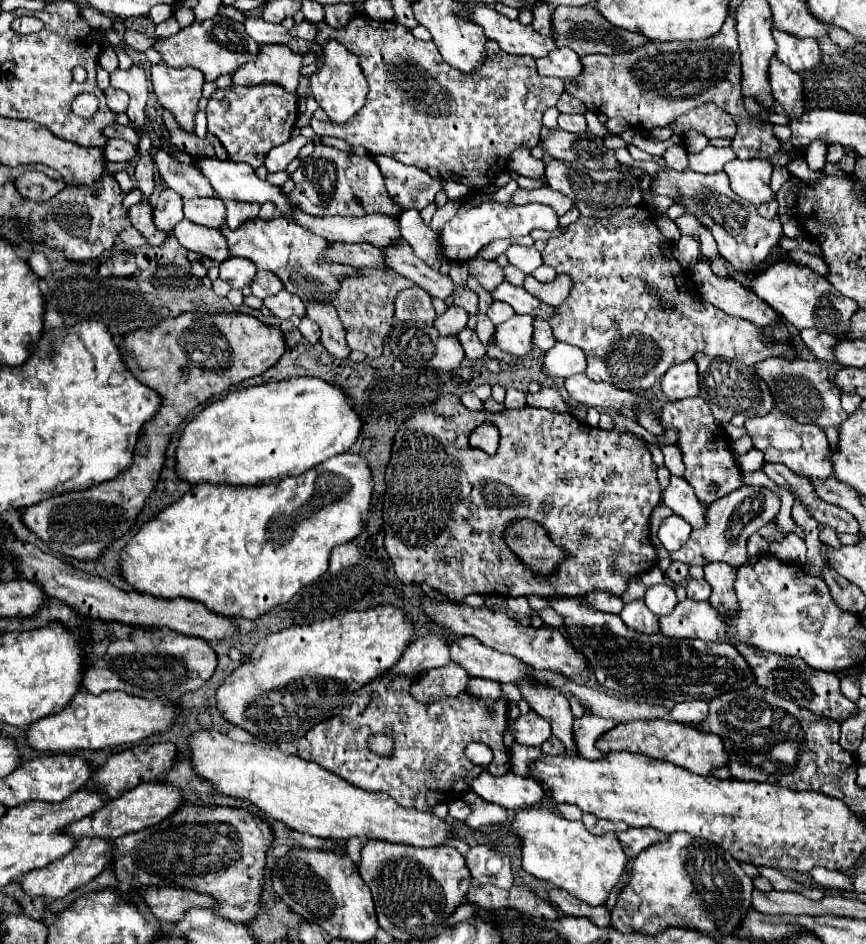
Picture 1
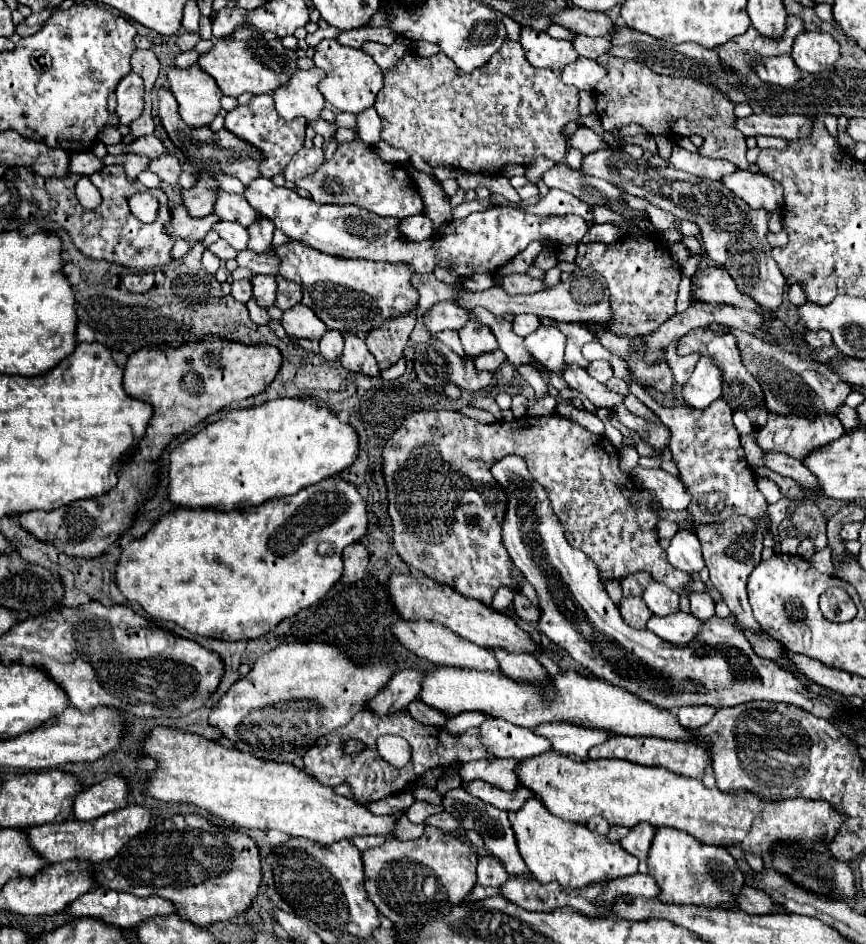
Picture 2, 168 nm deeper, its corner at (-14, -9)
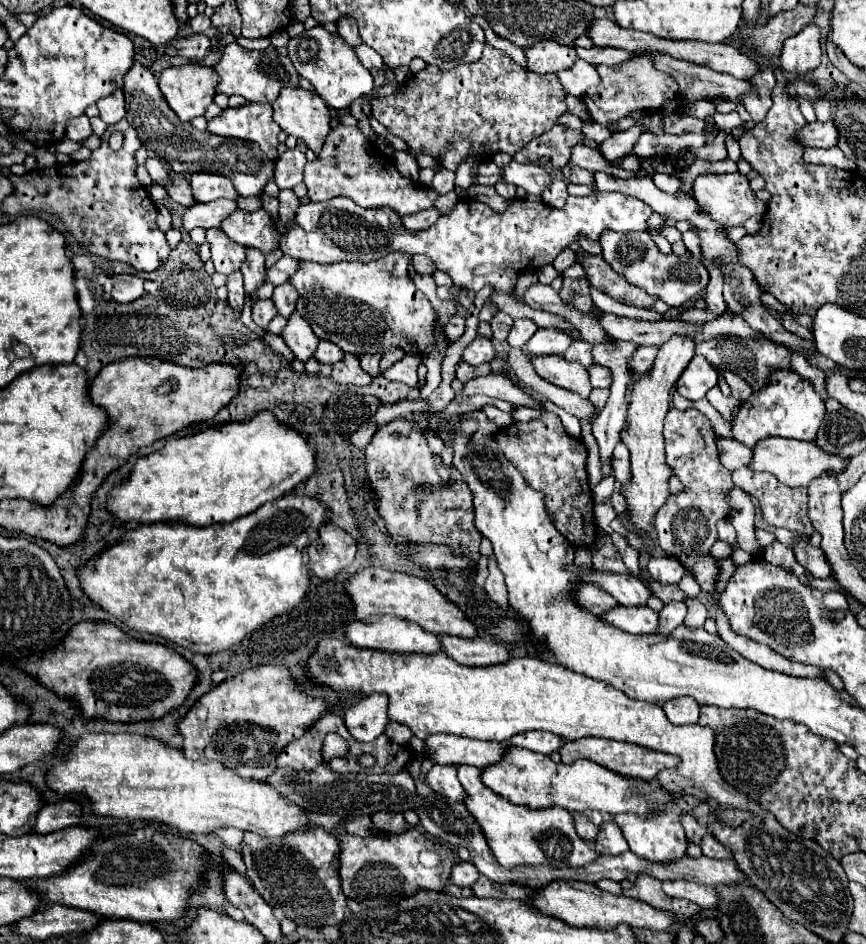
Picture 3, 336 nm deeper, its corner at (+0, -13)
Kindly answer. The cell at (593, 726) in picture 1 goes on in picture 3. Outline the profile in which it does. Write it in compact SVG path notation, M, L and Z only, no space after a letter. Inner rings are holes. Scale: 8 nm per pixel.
M532 730L532 732L520 732L516 736L512 736L508 740L512 746L520 746L520 748L528 748L540 754L552 754L558 752L558 748L562 746L560 738L552 732L546 730Z

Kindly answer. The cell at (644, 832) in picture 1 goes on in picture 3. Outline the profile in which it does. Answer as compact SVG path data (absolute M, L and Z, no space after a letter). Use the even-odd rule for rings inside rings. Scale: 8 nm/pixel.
M608 820L608 822L602 822L600 830L598 830L598 836L596 836L596 852L598 854L612 854L612 856L618 856L622 852L628 850L628 844L620 832L620 828Z

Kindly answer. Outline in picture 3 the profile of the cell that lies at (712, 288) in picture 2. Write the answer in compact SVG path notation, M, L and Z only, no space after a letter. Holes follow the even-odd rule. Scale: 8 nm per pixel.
M604 232L604 240L600 240L600 244L604 260L616 274L624 276L632 286L644 288L650 296L664 300L668 306L682 306L690 298L698 296L698 292L708 284L708 272L696 256L666 256L658 250L648 232L624 232L624 236L620 236L620 232Z

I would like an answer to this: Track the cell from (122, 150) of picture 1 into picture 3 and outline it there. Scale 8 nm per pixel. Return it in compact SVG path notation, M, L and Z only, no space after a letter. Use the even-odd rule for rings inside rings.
M174 176L164 186L168 190L168 196L172 200L176 200L178 204L182 204L182 206L194 206L196 204L196 200L192 196L192 186L190 186L190 182L186 178L176 178Z

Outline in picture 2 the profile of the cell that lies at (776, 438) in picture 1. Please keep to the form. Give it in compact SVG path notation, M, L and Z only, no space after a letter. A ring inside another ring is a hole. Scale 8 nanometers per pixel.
M768 414L766 426L758 428L758 446L764 452L784 452L796 460L804 460L808 454L814 450L838 440L844 434L844 428L838 418L834 416L822 416L818 420L806 420L806 418L796 418L796 416L778 416L778 414Z

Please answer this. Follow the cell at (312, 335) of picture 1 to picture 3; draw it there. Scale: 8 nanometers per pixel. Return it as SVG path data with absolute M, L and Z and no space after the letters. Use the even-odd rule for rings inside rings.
M320 340L318 350L316 350L316 360L320 364L336 364L342 358L344 358L344 352L336 344L332 344L328 340Z

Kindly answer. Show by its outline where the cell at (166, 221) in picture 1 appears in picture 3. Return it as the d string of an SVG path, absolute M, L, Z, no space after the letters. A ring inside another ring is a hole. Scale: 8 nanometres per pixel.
M194 172L192 174L192 190L196 192L198 202L212 202L218 198L238 200L238 192L226 176L210 174L210 172Z

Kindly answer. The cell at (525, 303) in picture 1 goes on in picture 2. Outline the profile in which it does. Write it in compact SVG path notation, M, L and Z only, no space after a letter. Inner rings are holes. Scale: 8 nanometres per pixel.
M540 318L542 324L554 324L560 332L564 332L566 336L566 362L568 364L578 364L582 368L586 368L586 364L590 364L582 354L580 348L584 342L590 342L594 336L584 328L584 324L580 322L568 322L568 324L560 324L560 322L552 322L550 318Z

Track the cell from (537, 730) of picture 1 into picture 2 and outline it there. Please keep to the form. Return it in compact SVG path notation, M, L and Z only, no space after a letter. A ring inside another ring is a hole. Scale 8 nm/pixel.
M488 718L482 726L482 744L494 752L498 758L532 758L552 750L546 736L534 734L530 728L510 724L502 718Z

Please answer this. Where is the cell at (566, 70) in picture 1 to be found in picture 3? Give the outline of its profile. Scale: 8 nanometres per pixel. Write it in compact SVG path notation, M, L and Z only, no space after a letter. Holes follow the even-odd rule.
M578 60L572 68L560 72L558 80L570 94L584 96L590 86L596 86L600 82L600 76L596 72L596 66L586 60Z

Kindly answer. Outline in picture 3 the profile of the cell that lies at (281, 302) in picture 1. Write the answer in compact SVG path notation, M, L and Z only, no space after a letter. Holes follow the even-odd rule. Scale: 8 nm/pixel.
M294 312L288 318L288 324L282 332L282 338L300 362L308 362L314 356L316 346L320 342L320 338L316 338L316 334L312 332L310 324L298 312Z

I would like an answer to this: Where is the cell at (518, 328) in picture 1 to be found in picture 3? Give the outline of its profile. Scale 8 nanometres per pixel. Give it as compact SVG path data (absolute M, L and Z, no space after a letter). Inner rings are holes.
M538 328L536 334L528 340L526 344L526 352L528 354L564 354L568 350L568 346L572 344L572 336L560 328Z

